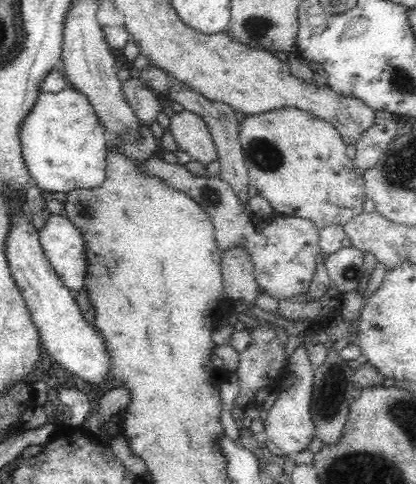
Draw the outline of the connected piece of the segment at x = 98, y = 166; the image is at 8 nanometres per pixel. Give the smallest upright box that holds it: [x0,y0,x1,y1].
[19,86,108,192]

